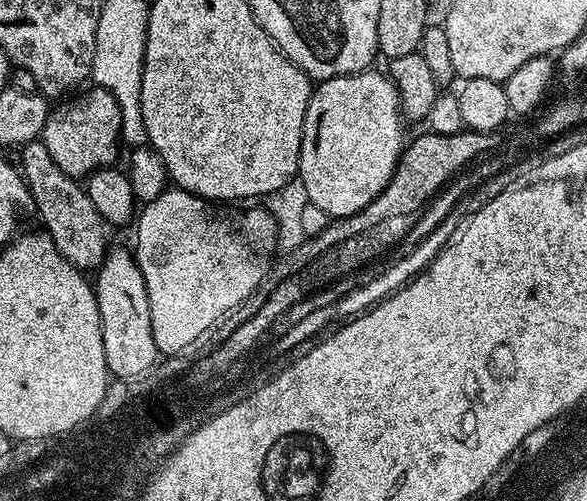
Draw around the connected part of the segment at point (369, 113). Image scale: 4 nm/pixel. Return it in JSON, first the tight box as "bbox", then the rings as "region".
{"bbox":[298,70,405,218],"region":[[[364,70],[318,81],[305,110],[298,179],[303,180],[303,188],[307,191],[306,199],[319,206],[330,218],[352,216],[357,214],[357,210],[369,206],[369,202],[373,202],[373,198],[377,198],[381,190],[385,190],[405,147],[405,120],[399,106],[399,92],[390,75],[383,73],[382,76],[375,71]]]}

